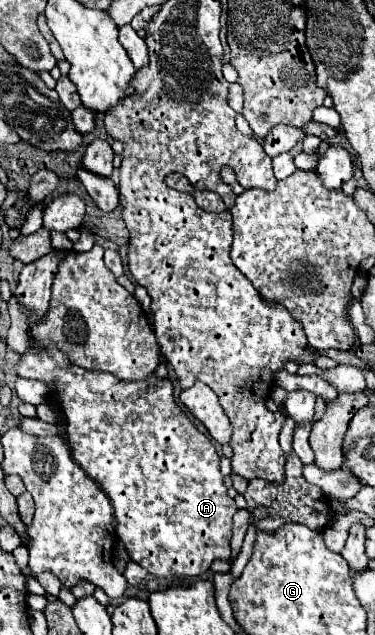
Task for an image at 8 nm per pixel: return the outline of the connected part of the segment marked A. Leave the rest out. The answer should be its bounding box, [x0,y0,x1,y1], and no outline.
[17,344,237,576]

